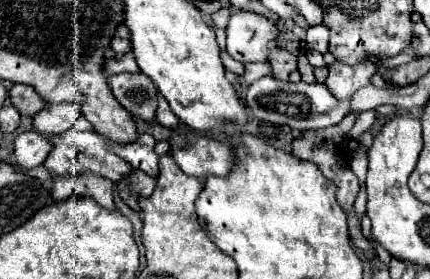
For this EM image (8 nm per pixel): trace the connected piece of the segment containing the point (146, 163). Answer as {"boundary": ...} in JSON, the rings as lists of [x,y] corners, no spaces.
{"boundary":[[[140,134],[138,140],[132,144],[124,146],[112,144],[112,150],[134,168],[144,170],[152,178],[158,178],[158,156],[154,152],[154,144],[156,140],[150,134]]]}

